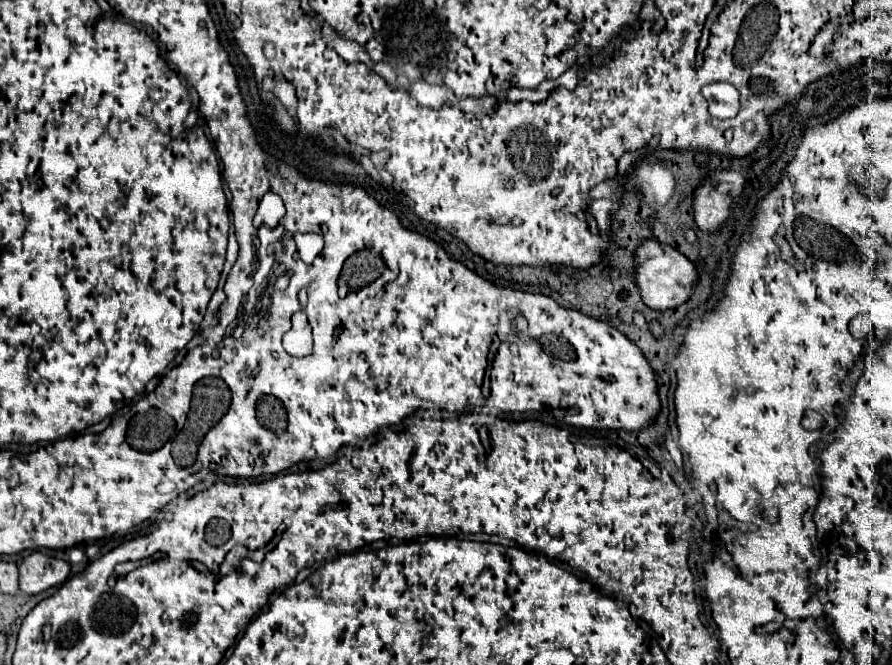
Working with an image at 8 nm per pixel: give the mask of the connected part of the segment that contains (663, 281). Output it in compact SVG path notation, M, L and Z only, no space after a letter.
M647 238L633 252L633 260L635 260L635 278L633 280L641 292L641 300L649 308L667 310L667 308L675 308L691 298L693 284L697 280L695 266L691 260L687 260L681 252L677 252L669 244L663 244L655 238Z

